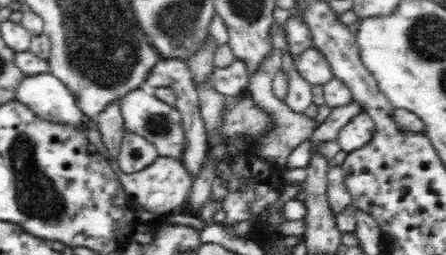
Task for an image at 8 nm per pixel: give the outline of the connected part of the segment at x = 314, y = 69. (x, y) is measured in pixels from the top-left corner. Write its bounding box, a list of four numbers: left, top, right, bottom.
[294,47,335,85]

